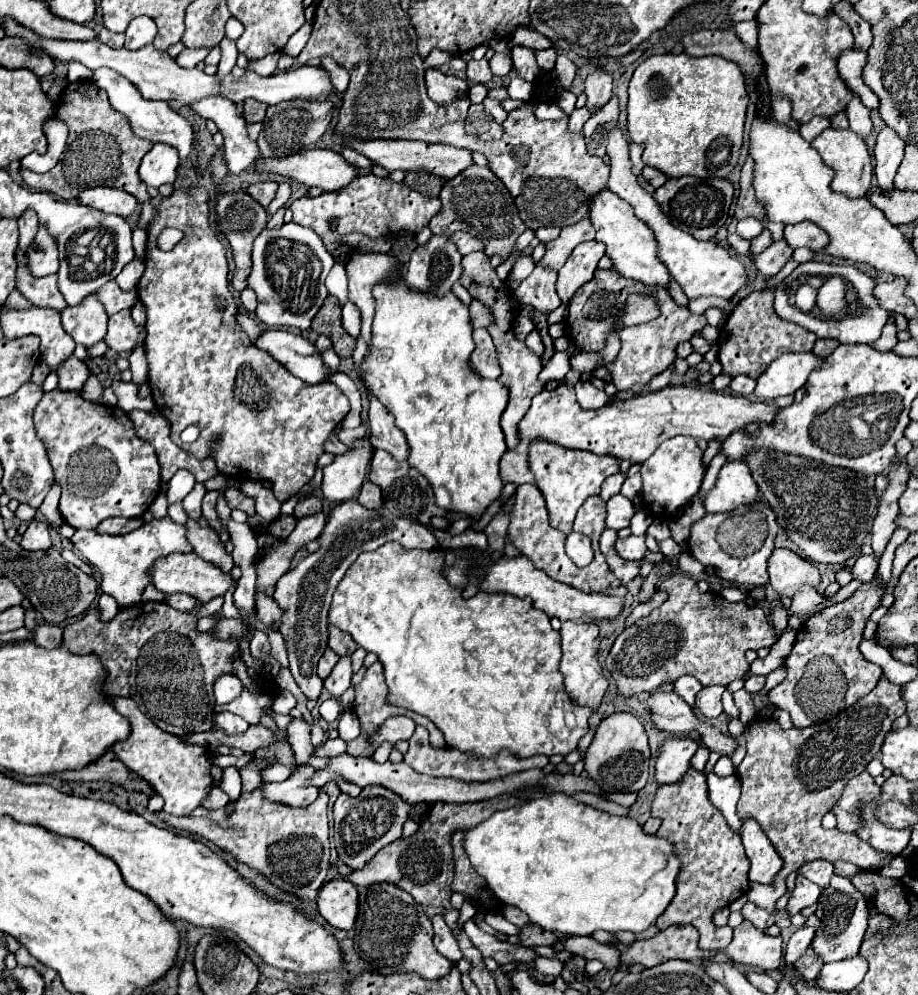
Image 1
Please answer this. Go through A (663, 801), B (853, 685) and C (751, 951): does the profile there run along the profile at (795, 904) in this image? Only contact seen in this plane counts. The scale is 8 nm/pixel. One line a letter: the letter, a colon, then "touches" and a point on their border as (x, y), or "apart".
A: apart
B: apart
C: apart

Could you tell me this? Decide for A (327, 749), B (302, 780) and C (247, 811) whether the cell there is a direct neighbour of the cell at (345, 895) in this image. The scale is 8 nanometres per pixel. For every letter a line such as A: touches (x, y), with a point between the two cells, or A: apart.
A: apart
B: apart
C: touches (317, 891)

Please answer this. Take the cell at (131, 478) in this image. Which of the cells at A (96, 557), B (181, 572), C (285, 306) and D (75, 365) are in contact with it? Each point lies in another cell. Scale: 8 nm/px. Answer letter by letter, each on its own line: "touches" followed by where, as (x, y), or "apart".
A: touches (86, 528)
B: apart
C: apart
D: touches (68, 391)

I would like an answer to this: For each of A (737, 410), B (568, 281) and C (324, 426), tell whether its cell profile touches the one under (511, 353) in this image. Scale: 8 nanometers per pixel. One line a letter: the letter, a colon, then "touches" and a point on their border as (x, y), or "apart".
A: touches (525, 414)
B: apart
C: apart

